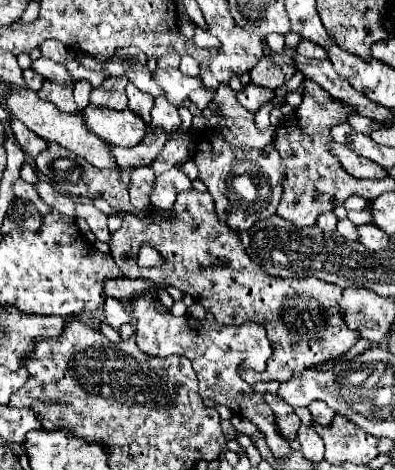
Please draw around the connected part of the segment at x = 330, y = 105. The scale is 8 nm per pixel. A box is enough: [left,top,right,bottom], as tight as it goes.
[274,79,358,227]

